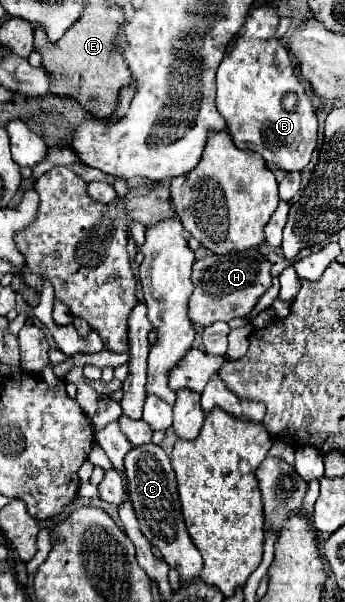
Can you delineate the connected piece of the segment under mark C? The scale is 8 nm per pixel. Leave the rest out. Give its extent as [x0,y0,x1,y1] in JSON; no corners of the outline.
[124,444,202,584]

